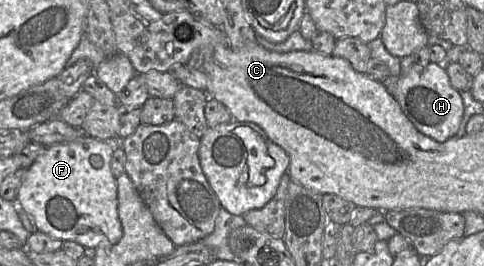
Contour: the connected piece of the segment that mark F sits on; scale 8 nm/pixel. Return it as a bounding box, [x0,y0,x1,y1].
[16,135,123,248]

